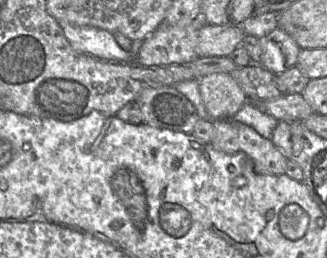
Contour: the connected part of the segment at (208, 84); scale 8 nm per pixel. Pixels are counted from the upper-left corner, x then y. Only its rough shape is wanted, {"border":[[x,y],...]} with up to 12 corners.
{"border":[[230,73],[199,79],[209,119],[232,119],[248,97]]}

